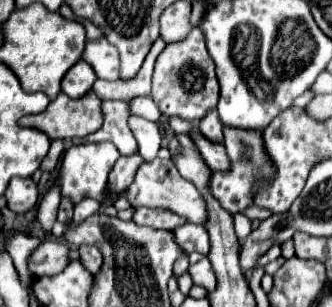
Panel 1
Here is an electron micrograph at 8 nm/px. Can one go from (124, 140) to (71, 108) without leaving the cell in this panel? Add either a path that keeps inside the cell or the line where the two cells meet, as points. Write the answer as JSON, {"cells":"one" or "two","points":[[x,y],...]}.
{"cells":"two","points":[[72,142],[75,138],[84,138],[88,135],[91,135],[92,133],[95,133],[103,125],[103,100]]}

